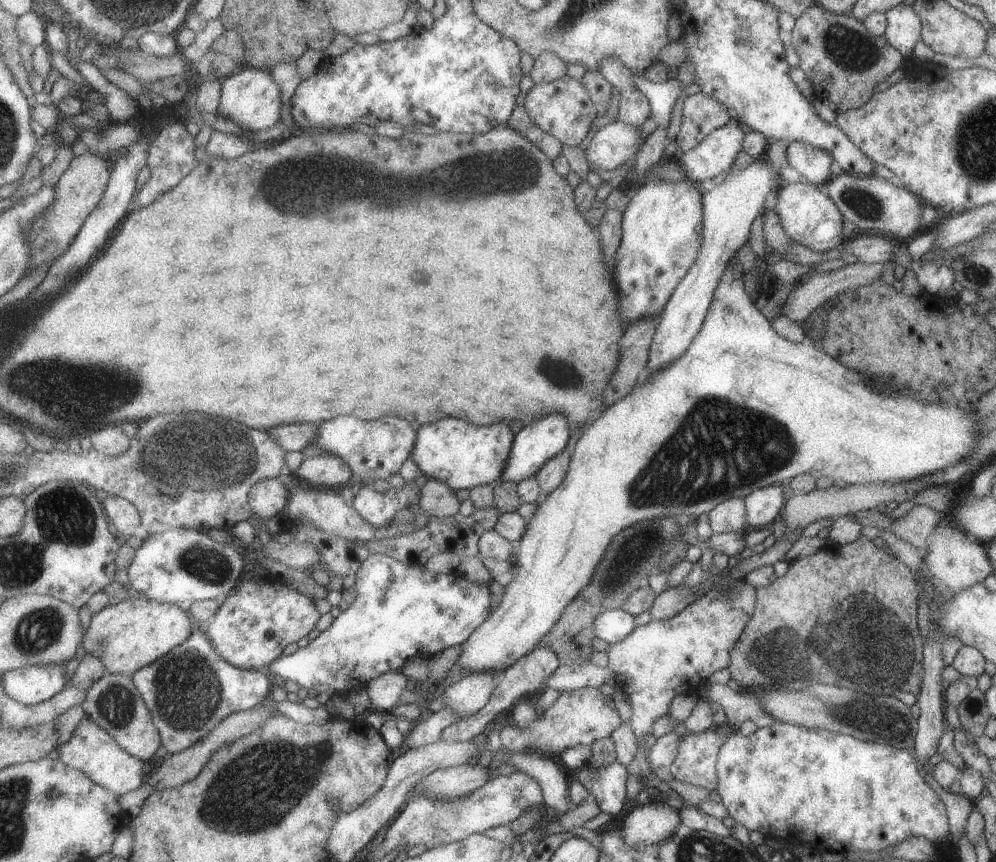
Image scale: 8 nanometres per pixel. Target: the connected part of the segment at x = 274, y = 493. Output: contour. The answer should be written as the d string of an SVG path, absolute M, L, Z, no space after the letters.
M280 477L264 479L252 489L251 504L264 520L285 516L290 490Z

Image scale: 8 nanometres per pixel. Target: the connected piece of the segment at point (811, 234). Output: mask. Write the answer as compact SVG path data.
M797 177L791 178L777 191L778 201L774 210L780 216L782 226L790 239L803 246L808 246L814 252L837 251L842 247L845 237L842 235L844 216L834 200L818 190L812 183Z

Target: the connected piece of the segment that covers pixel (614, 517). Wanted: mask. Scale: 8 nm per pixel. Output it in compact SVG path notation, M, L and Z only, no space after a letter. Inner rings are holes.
M737 260L728 262L728 266L726 266L720 279L720 284L714 291L704 324L700 328L700 332L696 333L696 338L690 344L690 348L684 352L684 356L680 356L672 364L664 366L662 370L654 372L652 376L645 375L642 380L637 381L632 392L625 396L623 402L618 401L610 405L597 420L586 426L583 436L575 446L571 469L564 484L550 496L547 496L546 502L537 507L536 516L534 516L534 520L530 521L530 528L519 543L518 562L514 566L514 579L506 587L501 605L493 610L492 616L472 634L472 638L463 644L461 657L456 662L462 666L462 670L466 670L468 673L507 671L520 658L534 652L544 638L552 632L552 628L559 623L560 618L566 612L566 608L569 608L570 604L590 586L592 576L596 574L598 562L602 560L612 538L622 528L628 528L636 522L650 520L650 518L662 518L662 516L687 519L689 516L697 517L704 513L708 514L725 499L745 498L754 490L788 482L795 475L800 474L811 474L816 479L828 477L834 484L842 481L847 485L866 484L868 482L910 482L916 478L924 478L924 476L942 472L948 466L954 466L960 460L964 460L966 456L970 456L974 446L976 446L978 434L980 434L980 424L978 424L973 412L966 412L966 408L956 404L954 398L944 404L937 402L932 404L932 402L924 402L920 398L914 400L913 397L904 394L902 396L886 396L886 393L872 390L870 383L863 379L859 372L850 370L842 362L834 360L816 345L808 342L794 344L786 340L774 330L771 321L764 317L762 312L756 308L755 300L746 293L744 288L745 275Z

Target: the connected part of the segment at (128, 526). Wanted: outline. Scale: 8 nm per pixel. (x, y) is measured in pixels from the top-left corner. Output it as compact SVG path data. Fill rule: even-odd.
M109 495L104 500L109 518L114 522L118 532L126 537L135 536L138 528L143 524L143 516L140 509L128 498Z

